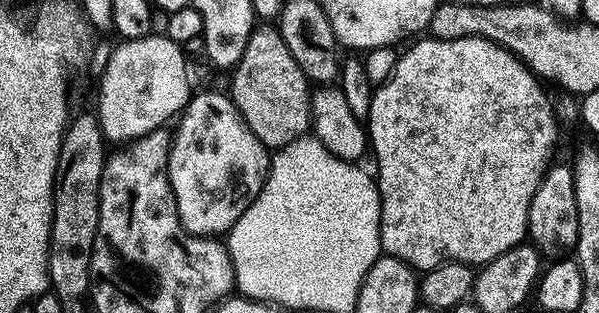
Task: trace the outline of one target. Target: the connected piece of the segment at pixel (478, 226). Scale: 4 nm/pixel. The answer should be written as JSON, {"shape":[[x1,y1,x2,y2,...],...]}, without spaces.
{"shape":[[428,36,427,41,416,40,411,50,406,54,405,52,400,56,399,62,395,65,393,75,382,85,378,86,371,95,371,110,365,119,365,128,369,134,369,149,373,154,375,152,375,165,379,168,377,172,377,184,379,187,379,202,381,203,381,219,379,220,379,244,382,252,389,257,396,257,401,259,405,264,410,265,416,271,426,271,429,269,436,269,437,266,442,265,445,261,461,261,465,265,472,267,482,267,488,261,493,260,497,255,501,255,505,251,509,251,514,245,524,244,525,238,528,236,527,220,529,219,529,207,531,206,531,199,537,187,543,182,543,175,549,168,549,162,552,160,551,152,555,149,555,136,558,135,559,129,555,126,555,113,551,110,551,101,543,94,544,86,541,84,540,78,536,77,510,49,503,48,502,45,495,41,489,41,486,37,462,37,461,39,449,39,448,41,438,41,435,37]]}

